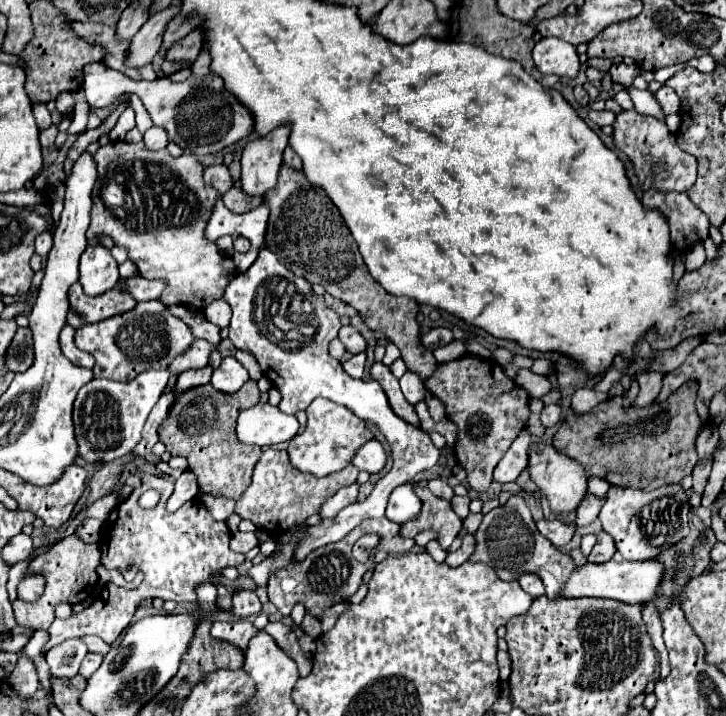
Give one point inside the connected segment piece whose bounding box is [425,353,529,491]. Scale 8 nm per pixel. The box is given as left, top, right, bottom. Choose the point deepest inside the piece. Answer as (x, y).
(489, 409)

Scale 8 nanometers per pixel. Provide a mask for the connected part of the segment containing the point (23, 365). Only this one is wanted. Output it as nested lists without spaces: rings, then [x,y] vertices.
[[[19,327],[15,333],[15,339],[11,341],[11,347],[7,347],[7,359],[5,367],[13,373],[25,371],[33,361],[33,341],[31,341],[31,329]]]

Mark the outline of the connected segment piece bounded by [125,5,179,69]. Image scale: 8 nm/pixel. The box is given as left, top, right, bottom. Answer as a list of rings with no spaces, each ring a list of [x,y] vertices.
[[[179,5],[177,7],[169,7],[169,9],[165,9],[165,11],[153,15],[151,19],[145,21],[145,25],[131,39],[129,53],[125,57],[125,67],[141,69],[143,65],[151,63],[151,59],[155,57],[155,53],[161,47],[163,31],[165,31],[169,19],[173,19],[175,15],[179,15]]]

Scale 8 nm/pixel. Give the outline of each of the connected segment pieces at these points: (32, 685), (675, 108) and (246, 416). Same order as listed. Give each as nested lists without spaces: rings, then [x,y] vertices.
[[[23,653],[19,655],[19,663],[13,669],[13,673],[9,675],[7,683],[13,687],[13,691],[17,691],[17,695],[21,699],[29,699],[35,695],[35,691],[39,687],[37,671],[35,671],[35,665]]]
[[[661,87],[659,91],[653,93],[653,97],[659,101],[659,105],[661,105],[661,109],[663,109],[665,115],[678,113],[681,108],[678,95],[669,87]]]
[[[257,403],[239,413],[237,437],[241,443],[251,445],[275,445],[295,437],[299,423],[293,415],[279,411],[269,403]]]

